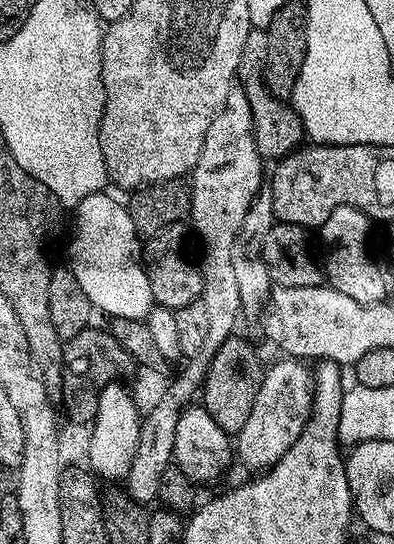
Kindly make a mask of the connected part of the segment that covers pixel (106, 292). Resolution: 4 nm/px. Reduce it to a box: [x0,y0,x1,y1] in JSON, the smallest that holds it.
[67,191,155,320]

